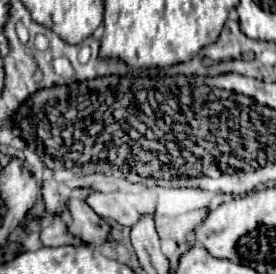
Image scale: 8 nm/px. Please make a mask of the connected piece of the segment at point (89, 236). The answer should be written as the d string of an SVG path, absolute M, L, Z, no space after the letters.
M74 189L72 191L72 197L70 197L70 213L72 213L70 233L78 235L84 243L104 243L110 237L110 229L84 203L84 197L88 193L90 193L88 189Z

